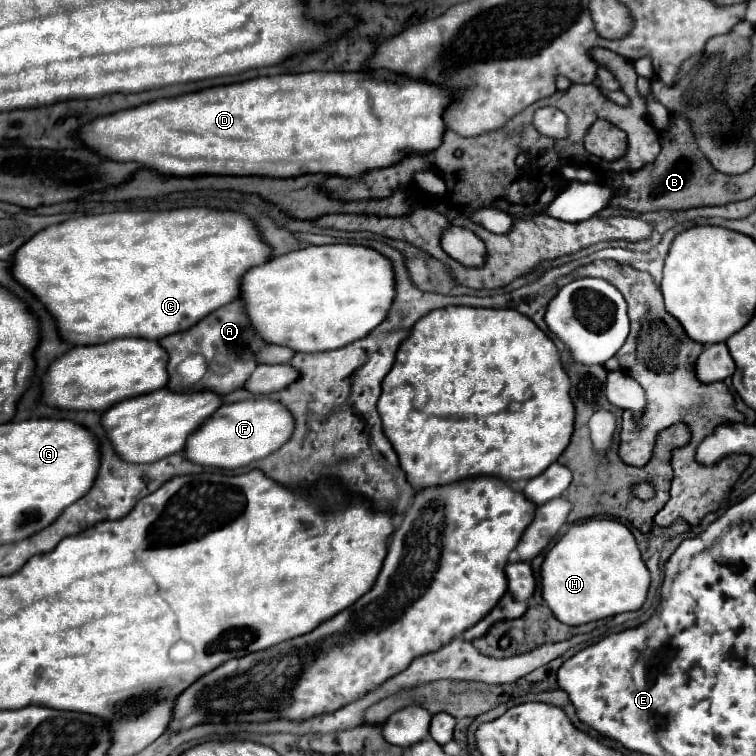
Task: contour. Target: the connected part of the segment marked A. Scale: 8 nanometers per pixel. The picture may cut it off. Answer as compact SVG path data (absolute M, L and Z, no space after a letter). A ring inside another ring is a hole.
M240 299L236 303L228 303L228 307L220 307L220 311L214 311L212 315L204 317L200 323L196 323L196 327L190 327L186 333L180 331L180 333L168 335L168 337L160 339L160 343L164 343L164 347L168 349L168 355L170 355L168 387L172 391L192 392L210 389L210 391L216 391L222 395L244 387L244 383L250 379L250 375L258 367L256 355L268 345L252 327L250 317L246 313L246 305ZM218 355L222 355L222 357L218 357ZM206 361L208 361L208 373L206 373ZM176 367L178 367L178 373L184 377L184 381L182 381L184 387L180 383L180 375L176 373Z

